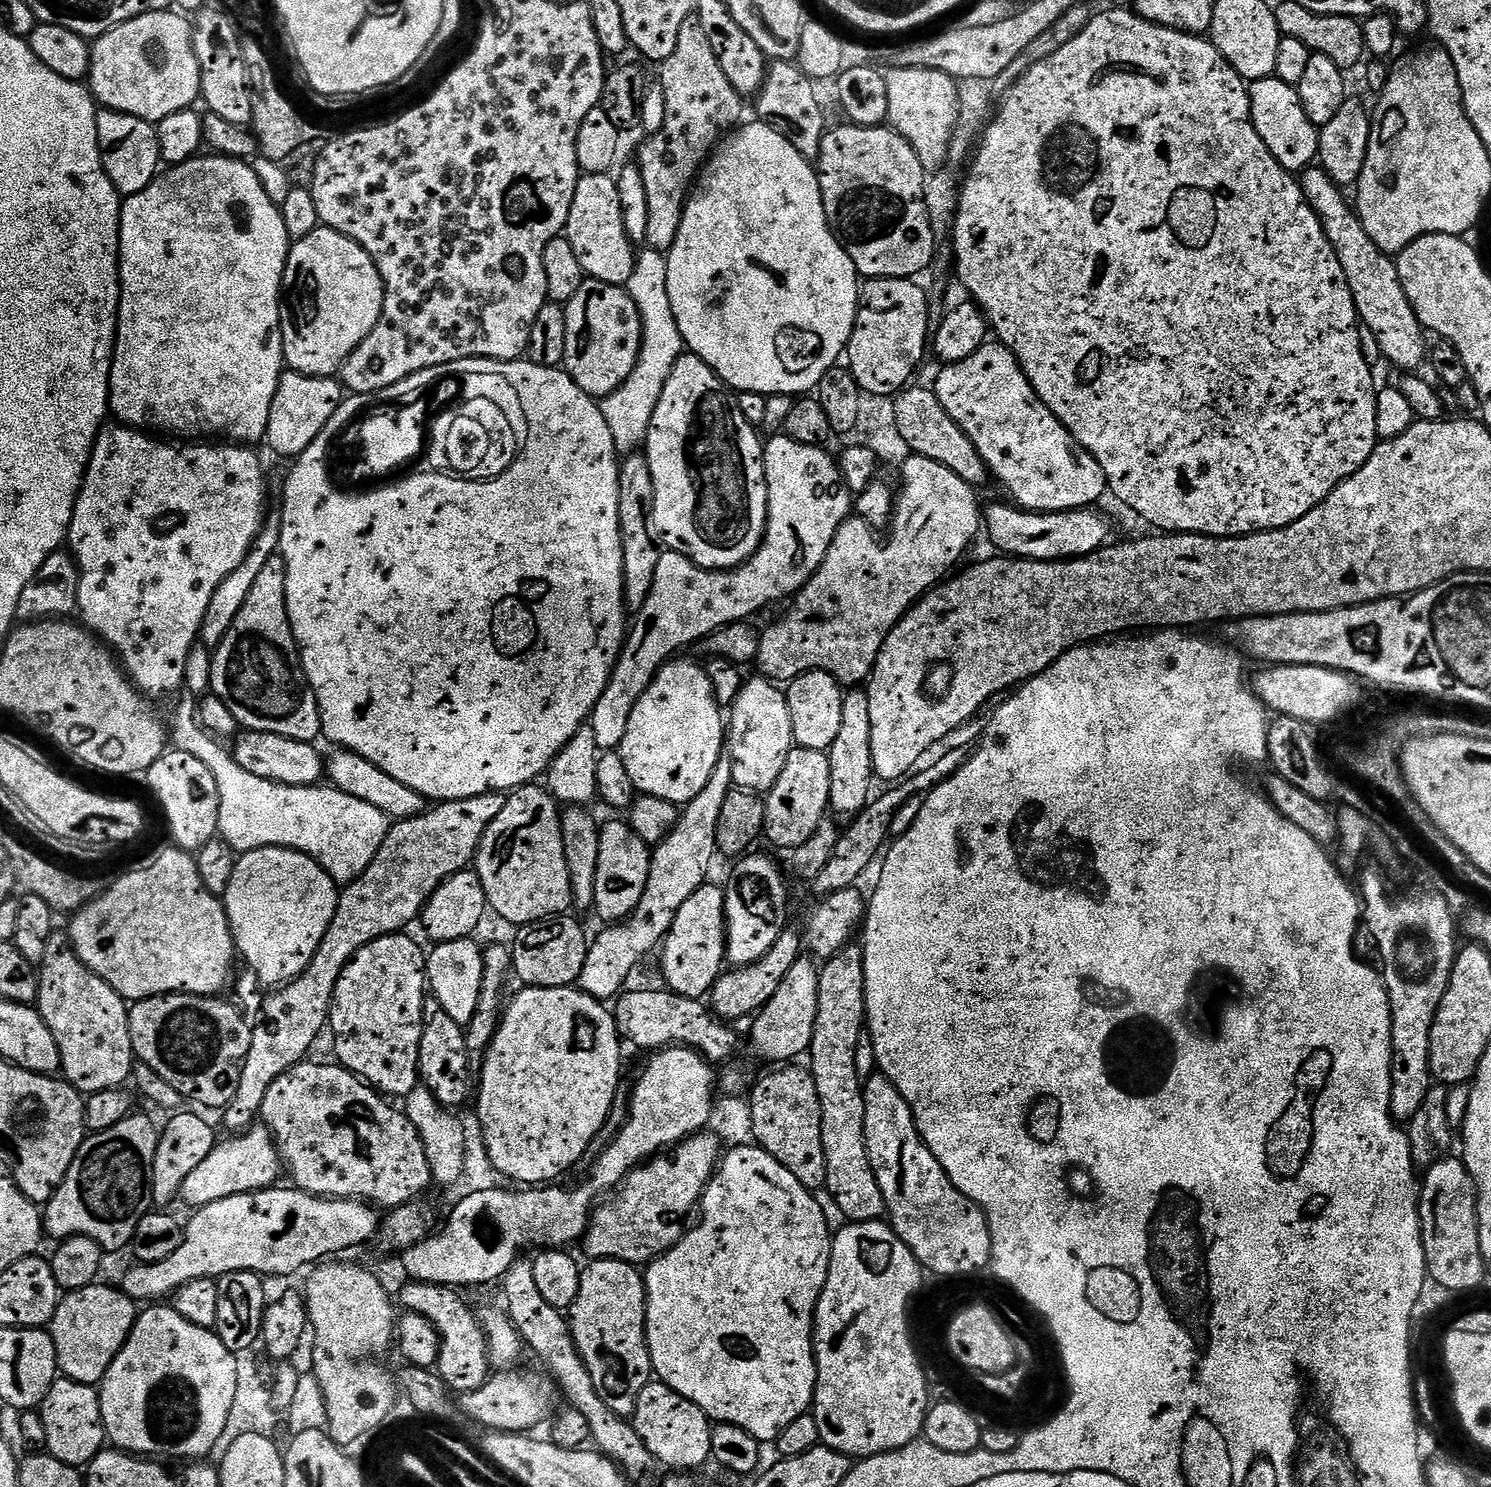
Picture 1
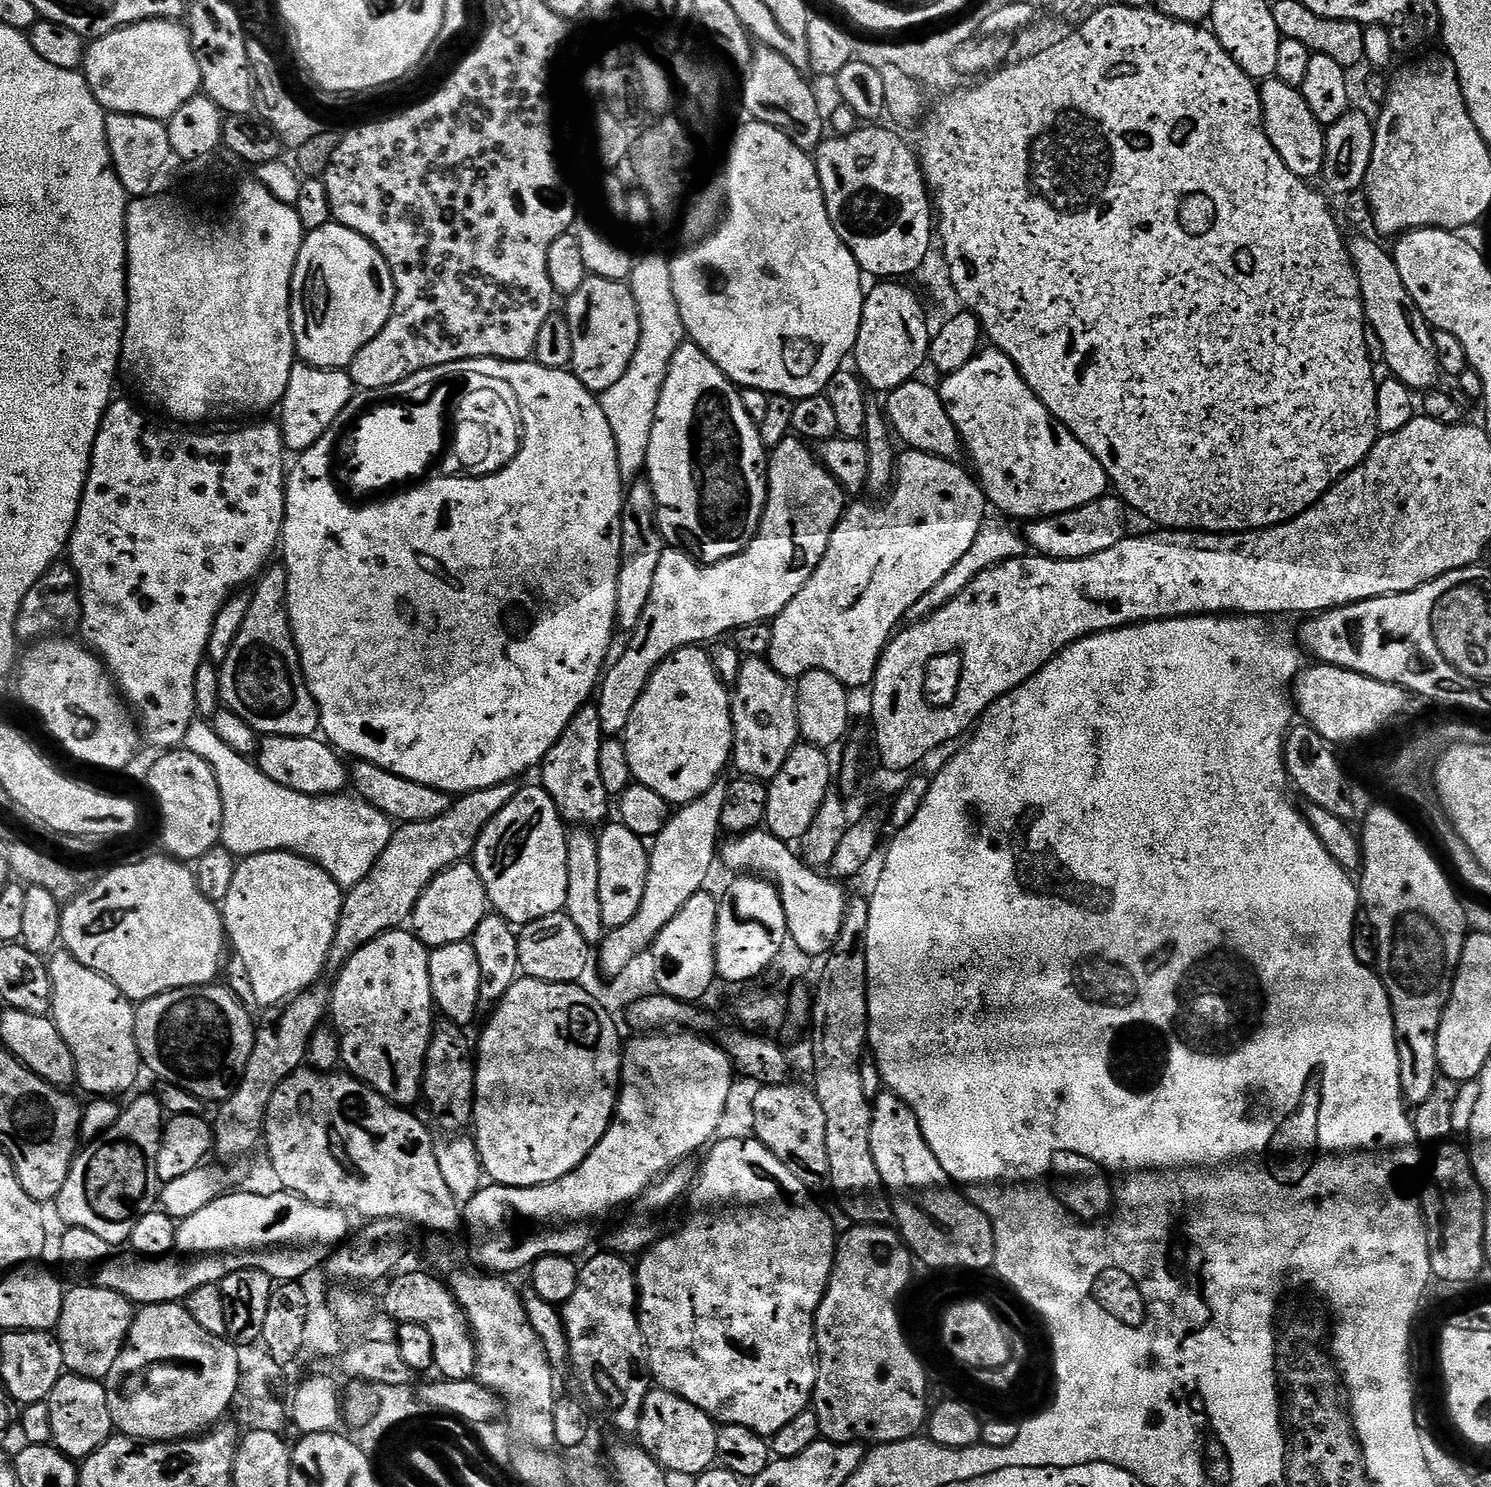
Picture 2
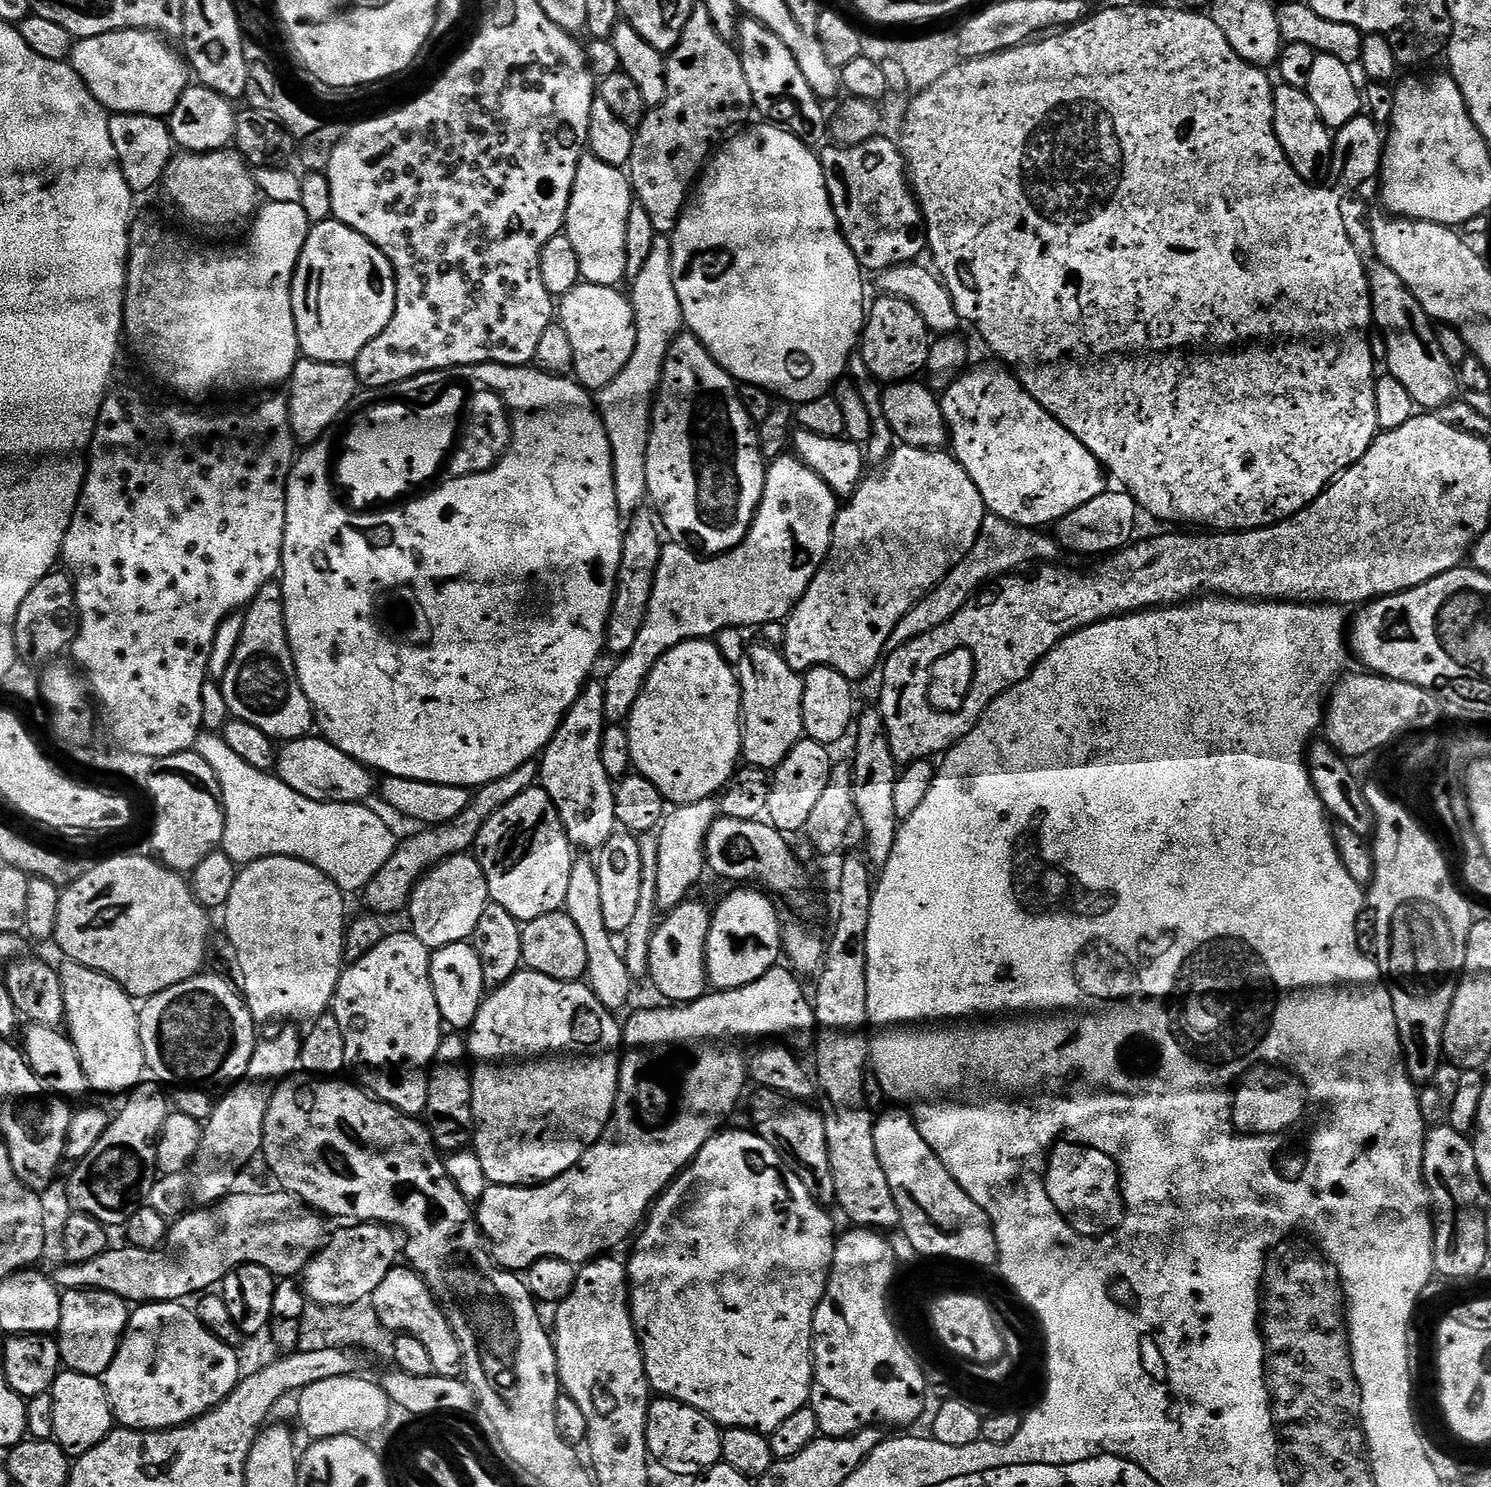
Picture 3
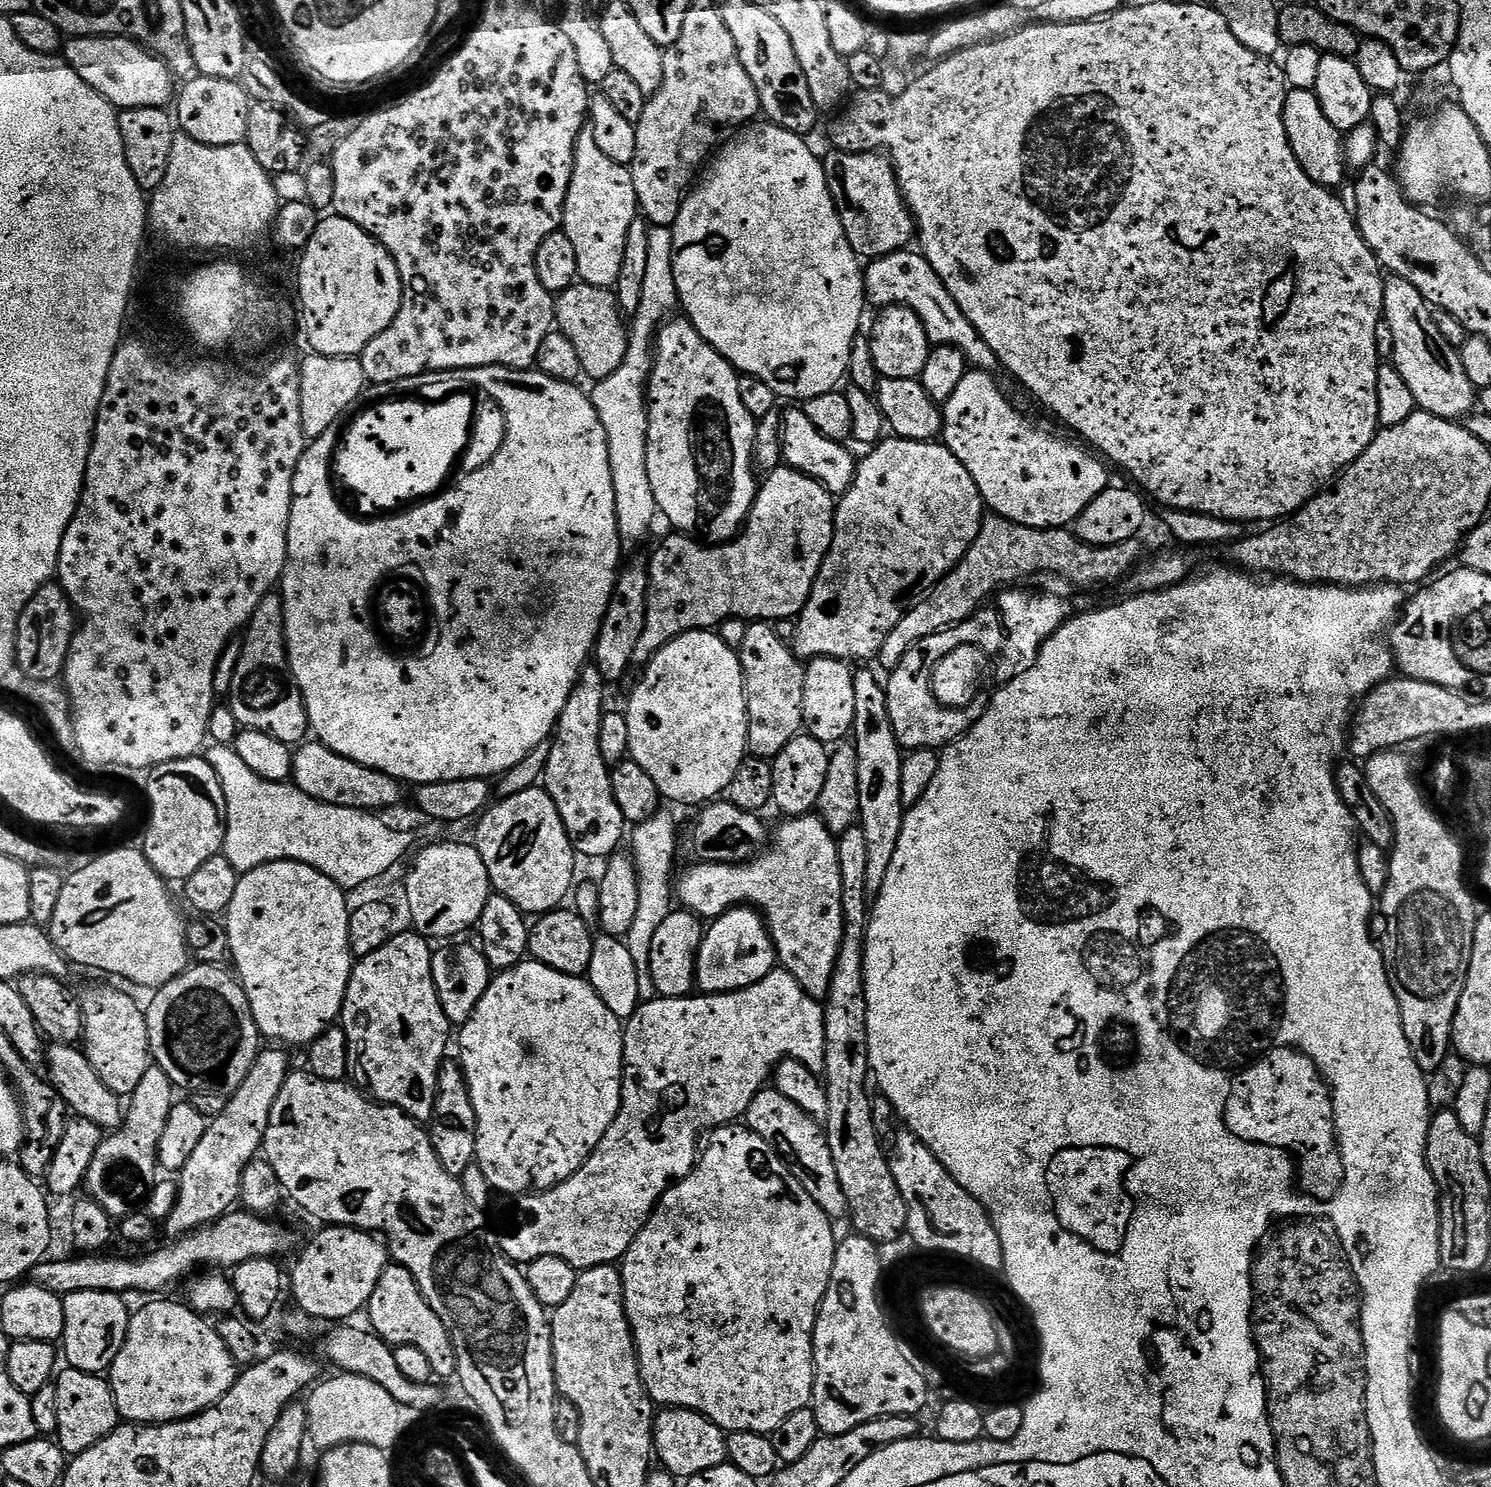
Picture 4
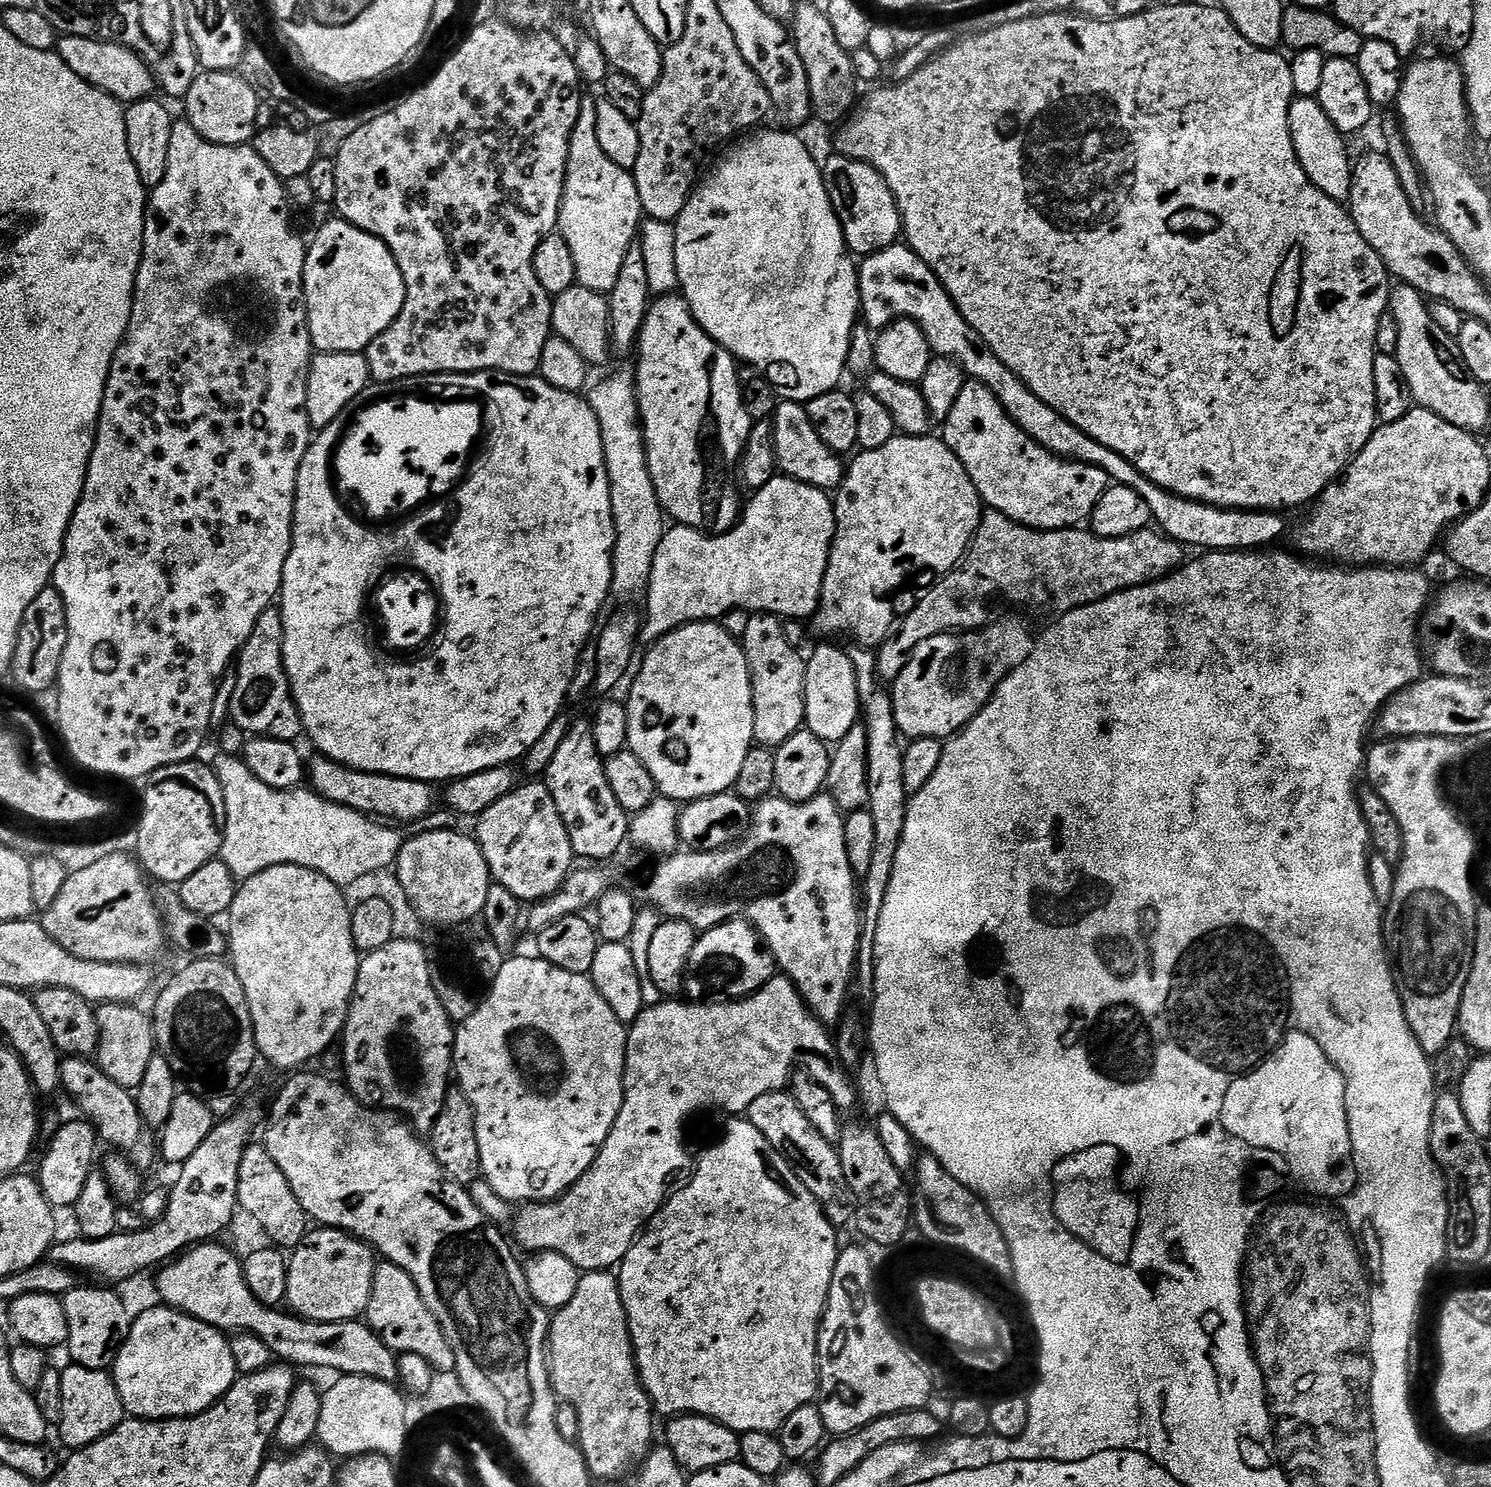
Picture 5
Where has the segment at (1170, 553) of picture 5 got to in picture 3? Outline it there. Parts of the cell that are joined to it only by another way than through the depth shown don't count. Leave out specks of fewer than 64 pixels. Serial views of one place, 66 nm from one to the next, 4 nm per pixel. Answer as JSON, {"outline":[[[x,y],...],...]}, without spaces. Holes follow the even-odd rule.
{"outline":[[[985,515],[980,536],[974,542],[972,551],[965,556],[961,564],[953,564],[940,583],[907,612],[902,622],[898,622],[898,626],[894,626],[894,634],[890,634],[888,639],[888,648],[901,648],[906,642],[937,628],[942,622],[952,618],[958,610],[962,610],[962,606],[969,604],[989,582],[1023,569],[1020,568],[1023,564],[1036,559],[1040,559],[1040,562],[1055,561],[1052,559],[1058,554],[1061,555],[1062,549],[1051,535],[1048,537],[1043,536],[1044,534],[1035,528],[1023,528],[1021,524],[1010,522],[1001,516]]]}

